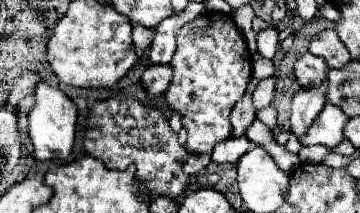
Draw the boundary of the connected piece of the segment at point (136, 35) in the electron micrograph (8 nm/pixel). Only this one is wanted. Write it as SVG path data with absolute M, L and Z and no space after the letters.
M131 22L133 24L133 46L135 46L135 54L137 54L137 64L141 64L145 60L145 50L149 48L149 42L153 40L153 30Z

